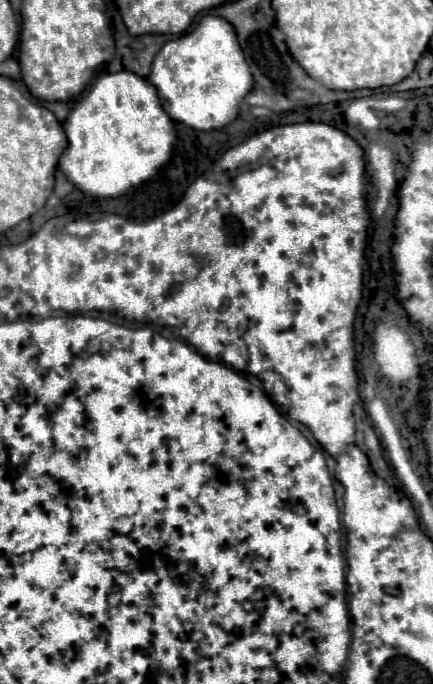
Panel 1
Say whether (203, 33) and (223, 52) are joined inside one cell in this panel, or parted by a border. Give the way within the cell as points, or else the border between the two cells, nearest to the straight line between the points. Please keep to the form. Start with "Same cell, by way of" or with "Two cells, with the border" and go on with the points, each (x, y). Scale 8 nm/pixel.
Same cell, by way of (212, 49)

